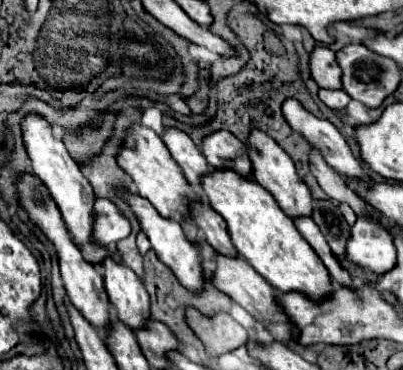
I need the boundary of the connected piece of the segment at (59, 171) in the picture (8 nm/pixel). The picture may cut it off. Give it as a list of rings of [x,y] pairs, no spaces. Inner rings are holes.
[[[31,112],[21,120],[21,132],[23,132],[23,144],[25,144],[25,150],[29,154],[33,172],[47,184],[53,200],[61,208],[63,220],[65,220],[65,224],[69,228],[69,234],[73,236],[73,242],[77,242],[77,246],[81,248],[85,260],[89,260],[91,264],[101,264],[103,258],[113,256],[117,262],[121,262],[121,256],[115,250],[109,250],[109,248],[99,246],[99,244],[93,242],[93,238],[91,238],[93,202],[95,202],[93,188],[91,188],[89,180],[81,174],[77,162],[71,158],[71,154],[67,152],[65,144],[53,136],[51,124],[41,114]]]

